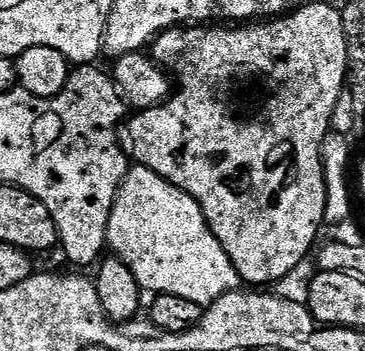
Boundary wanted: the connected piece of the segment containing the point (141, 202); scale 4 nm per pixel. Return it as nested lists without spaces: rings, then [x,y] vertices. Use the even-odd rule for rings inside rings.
[[[144,166],[130,167],[111,210],[108,247],[135,274],[146,293],[179,295],[208,306],[220,296],[238,291],[243,281],[231,258],[215,238],[195,198]]]

